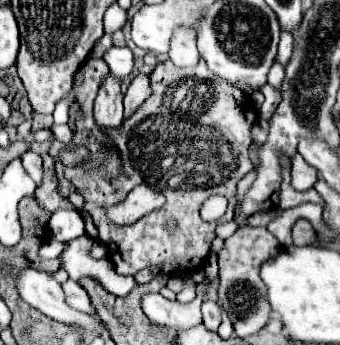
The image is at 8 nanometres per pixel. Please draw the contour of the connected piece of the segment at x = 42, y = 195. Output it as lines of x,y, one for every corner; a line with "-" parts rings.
48,154
44,156
44,176
42,176
42,182
40,182
40,186
36,188
34,196
36,196
38,204
40,204
44,210
48,210
48,212
56,212
58,208
72,208
72,204
70,204
66,198
58,196
58,192
56,192
54,160
52,160

